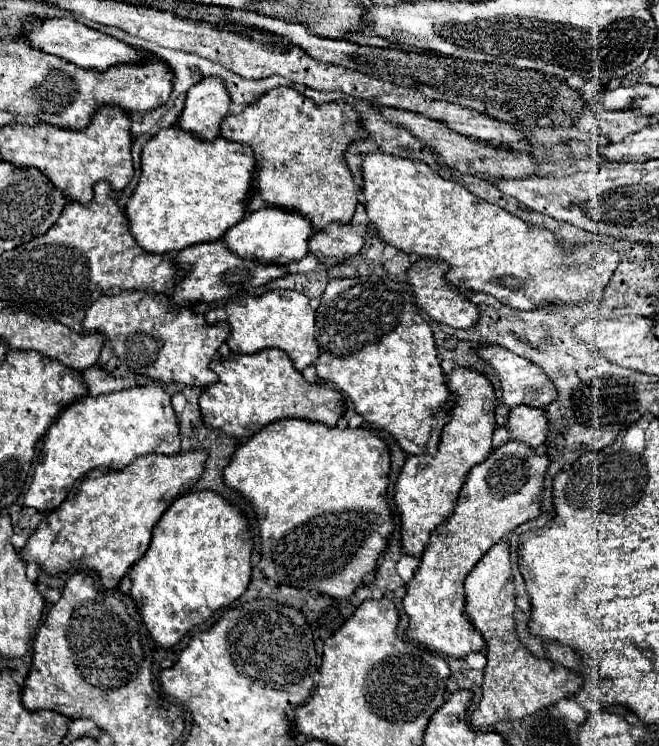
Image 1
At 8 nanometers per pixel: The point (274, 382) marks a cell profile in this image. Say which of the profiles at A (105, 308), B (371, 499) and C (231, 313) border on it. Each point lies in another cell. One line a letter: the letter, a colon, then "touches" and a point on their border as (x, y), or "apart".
A: touches (212, 371)
B: touches (290, 418)
C: touches (272, 347)

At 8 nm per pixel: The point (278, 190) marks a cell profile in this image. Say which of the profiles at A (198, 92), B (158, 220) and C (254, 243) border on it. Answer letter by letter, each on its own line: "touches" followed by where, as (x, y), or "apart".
A: touches (222, 121)
B: touches (244, 144)
C: touches (286, 210)

